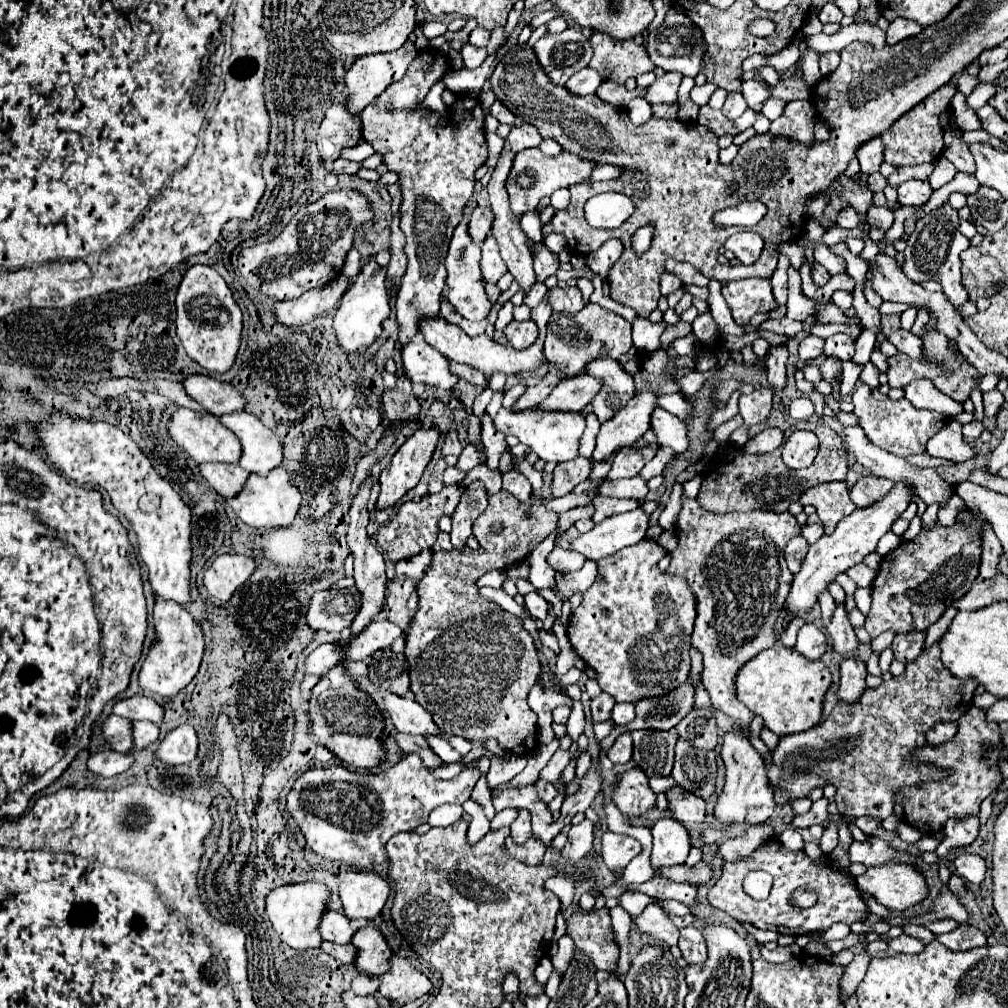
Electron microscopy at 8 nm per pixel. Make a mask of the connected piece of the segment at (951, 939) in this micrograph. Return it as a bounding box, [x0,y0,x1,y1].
[936,925,986,951]

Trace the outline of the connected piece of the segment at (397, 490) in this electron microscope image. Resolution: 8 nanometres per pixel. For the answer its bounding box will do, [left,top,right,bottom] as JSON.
[376,429,438,508]

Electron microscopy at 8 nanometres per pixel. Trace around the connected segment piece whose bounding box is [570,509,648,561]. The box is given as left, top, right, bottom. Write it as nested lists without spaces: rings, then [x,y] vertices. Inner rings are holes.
[[[642,509],[610,515],[602,523],[594,525],[592,531],[572,541],[570,551],[582,553],[586,559],[600,561],[620,551],[622,547],[642,541],[646,535],[646,529],[648,529],[648,515]]]

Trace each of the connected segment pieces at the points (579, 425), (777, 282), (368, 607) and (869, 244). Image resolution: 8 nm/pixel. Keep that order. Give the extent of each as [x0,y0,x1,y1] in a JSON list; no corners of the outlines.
[[494,407,586,463],[772,255,790,307],[348,477,386,635],[859,224,879,263]]

